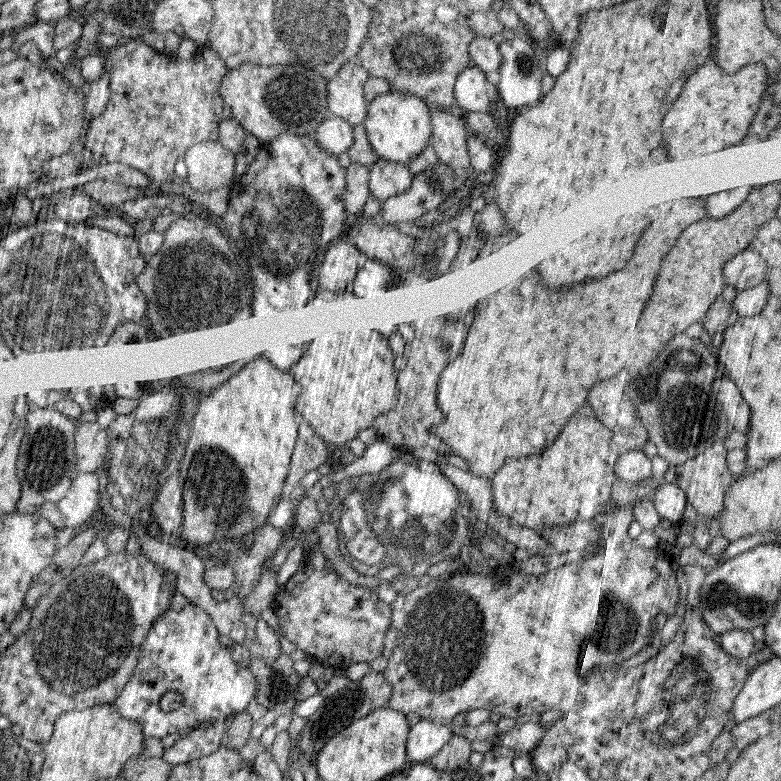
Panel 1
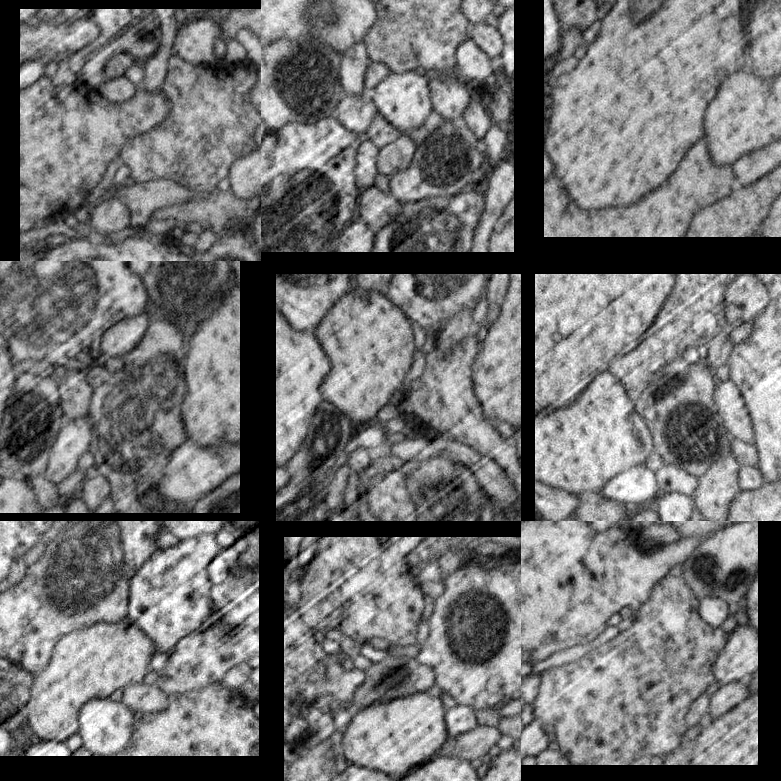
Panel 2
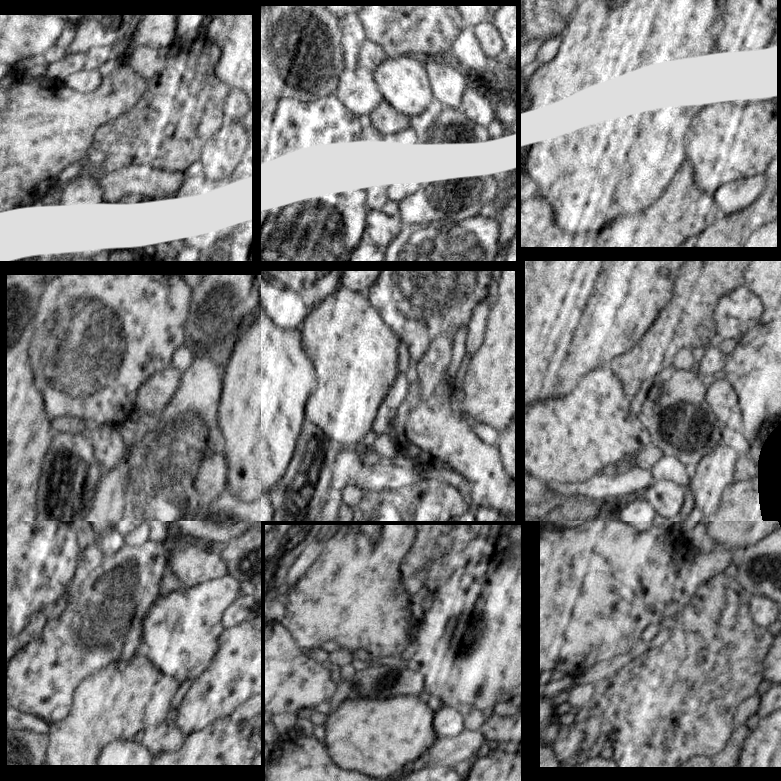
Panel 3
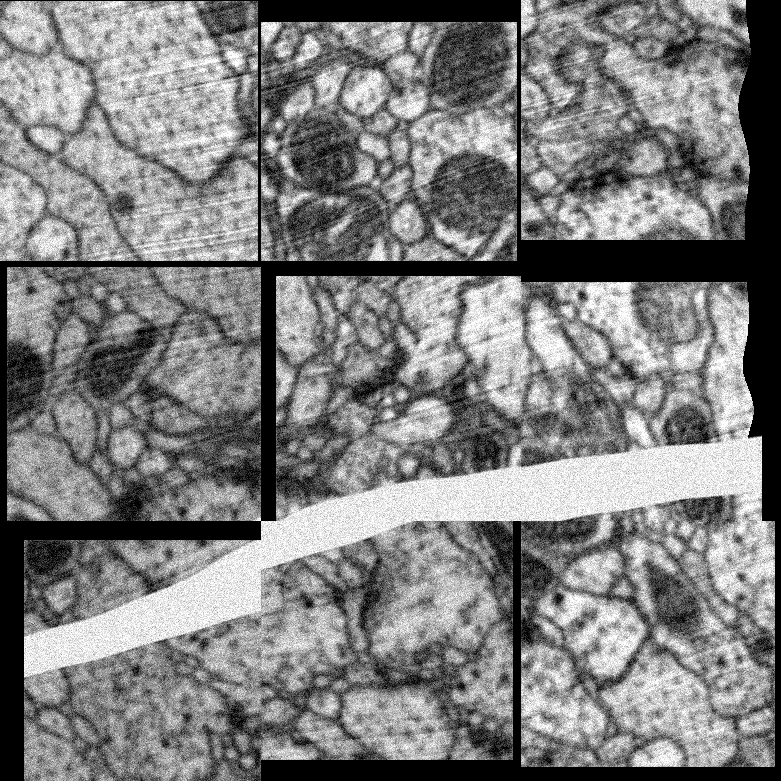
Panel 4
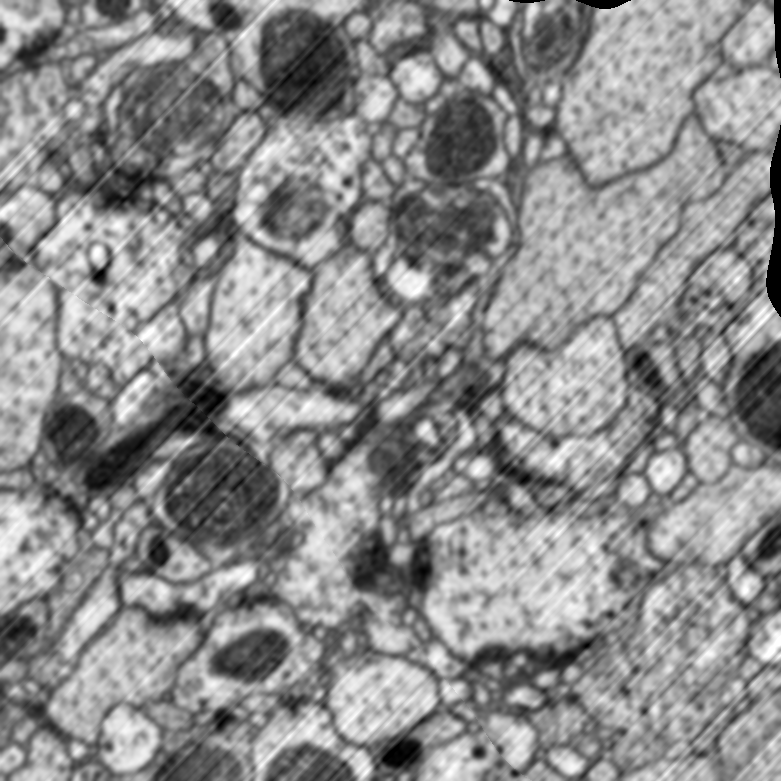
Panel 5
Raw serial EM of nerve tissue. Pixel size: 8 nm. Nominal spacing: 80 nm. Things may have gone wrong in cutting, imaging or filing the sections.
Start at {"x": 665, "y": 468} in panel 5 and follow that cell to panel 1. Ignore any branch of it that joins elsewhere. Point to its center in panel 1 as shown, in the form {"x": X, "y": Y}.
{"x": 670, "y": 500}

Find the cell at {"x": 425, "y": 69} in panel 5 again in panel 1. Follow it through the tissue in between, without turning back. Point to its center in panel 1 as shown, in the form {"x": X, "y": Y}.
{"x": 398, "y": 126}

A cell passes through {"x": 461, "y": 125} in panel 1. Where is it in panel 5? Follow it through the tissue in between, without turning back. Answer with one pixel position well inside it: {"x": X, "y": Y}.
{"x": 450, "y": 54}

